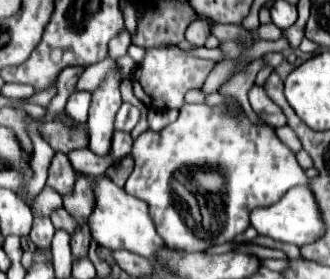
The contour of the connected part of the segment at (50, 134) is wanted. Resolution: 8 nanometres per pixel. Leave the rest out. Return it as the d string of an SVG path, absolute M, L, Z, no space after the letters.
M50 122L50 124L44 124L40 130L42 130L42 136L50 142L50 146L58 152L68 154L70 150L76 150L76 148L88 148L88 134L84 126L70 128L62 122Z

